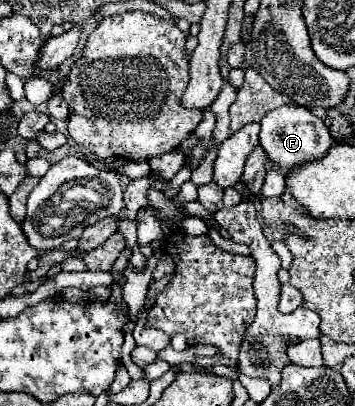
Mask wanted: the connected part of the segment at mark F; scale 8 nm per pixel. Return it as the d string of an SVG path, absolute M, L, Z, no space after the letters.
M288 104L268 112L260 124L262 124L260 146L264 148L266 156L278 166L278 170L284 170L284 172L298 168L306 162L312 162L316 158L322 158L334 144L324 122L318 116L314 116L308 108L298 104Z

